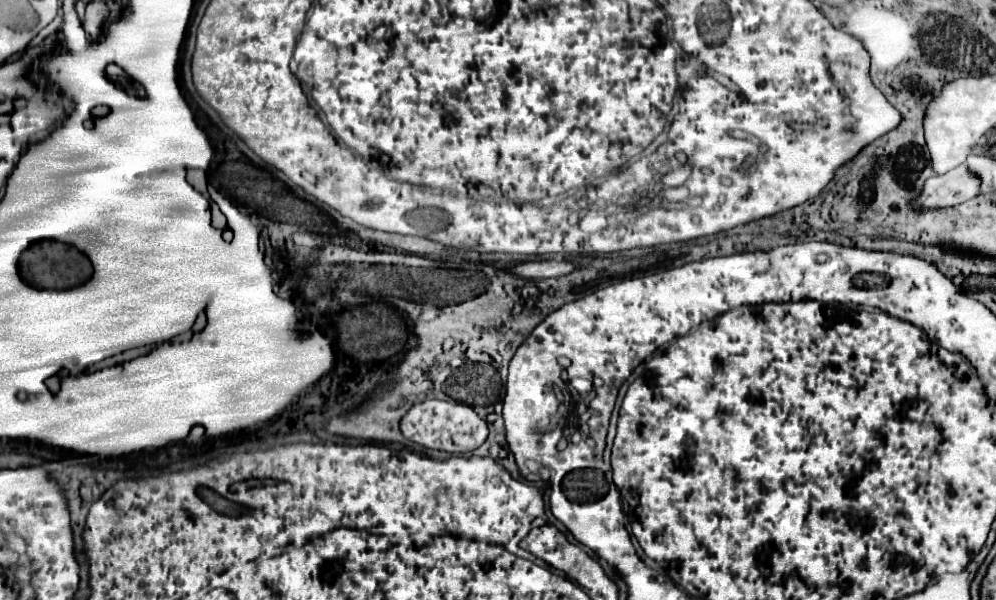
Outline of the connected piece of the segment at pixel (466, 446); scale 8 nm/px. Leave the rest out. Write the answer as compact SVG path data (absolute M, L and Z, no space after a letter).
M429 399L429 401L415 403L403 415L399 425L401 425L401 433L409 441L419 443L419 445L429 447L429 449L447 451L447 453L453 453L453 455L469 453L469 451L477 449L479 445L483 445L485 439L487 439L485 421L471 407L461 405L461 403L447 403L447 401L439 401L439 399Z

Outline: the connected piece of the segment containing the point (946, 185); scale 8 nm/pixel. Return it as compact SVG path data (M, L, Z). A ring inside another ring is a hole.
M961 165L945 175L929 177L919 195L911 201L911 207L945 209L945 207L957 207L973 197L977 197L977 177L973 177L965 169L965 165Z

